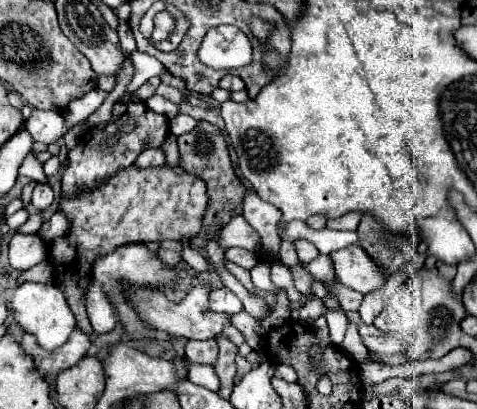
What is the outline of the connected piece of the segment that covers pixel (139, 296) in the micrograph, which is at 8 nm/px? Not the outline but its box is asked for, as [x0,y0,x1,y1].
[123,286,231,340]

